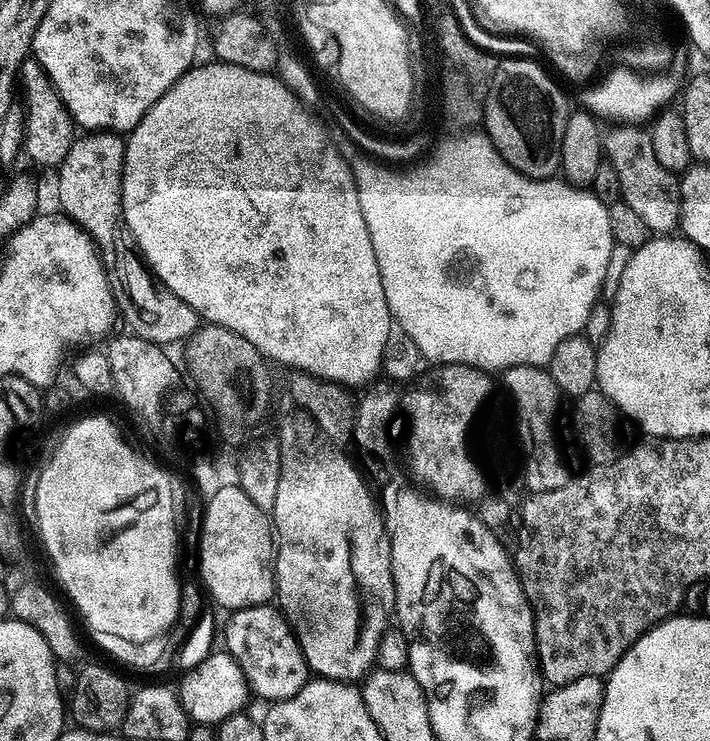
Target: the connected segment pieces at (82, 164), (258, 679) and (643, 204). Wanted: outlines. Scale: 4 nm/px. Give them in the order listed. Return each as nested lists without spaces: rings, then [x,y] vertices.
[[[88,132],[75,137],[66,154],[66,158],[58,165],[60,177],[56,180],[56,192],[60,195],[63,215],[68,216],[92,237],[92,241],[104,242],[112,238],[112,226],[116,222],[118,210],[122,210],[122,178],[124,177],[124,146],[123,135],[114,132]]]
[[[271,603],[237,608],[231,613],[228,625],[223,625],[223,647],[238,662],[244,676],[248,679],[249,687],[267,702],[285,700],[310,679],[310,669],[302,654],[300,644],[291,624],[284,619],[284,613]]]
[[[616,126],[613,132],[605,131],[602,136],[602,152],[607,163],[614,166],[618,174],[618,186],[620,187],[620,199],[630,210],[638,213],[638,218],[646,222],[649,233],[672,234],[680,227],[680,185],[677,177],[654,154],[654,146],[650,146],[650,135],[644,132],[640,126]]]

